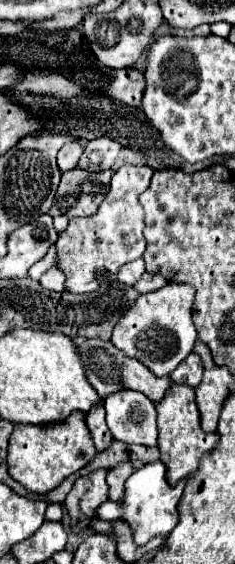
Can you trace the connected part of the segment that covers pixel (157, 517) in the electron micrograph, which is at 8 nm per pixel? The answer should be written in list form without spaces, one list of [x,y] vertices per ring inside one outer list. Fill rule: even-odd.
[[[161,460],[145,464],[141,470],[133,472],[127,480],[127,492],[123,498],[123,520],[127,520],[135,530],[135,542],[143,546],[153,536],[167,536],[179,522],[177,504],[187,486],[187,478],[179,480],[175,486],[167,482],[167,468]]]

